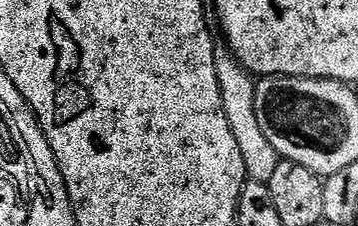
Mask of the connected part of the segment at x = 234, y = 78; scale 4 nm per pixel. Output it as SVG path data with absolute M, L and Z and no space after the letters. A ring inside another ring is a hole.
M225 44L215 47L215 67L217 68L217 84L221 88L221 104L225 108L225 120L229 120L229 132L237 140L237 148L241 148L241 160L245 160L245 172L253 182L273 180L273 172L280 162L277 148L269 144L265 132L261 132L261 124L257 120L257 104L255 103L256 79L235 59L231 49Z

